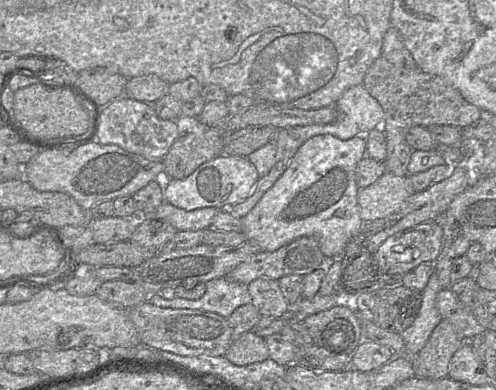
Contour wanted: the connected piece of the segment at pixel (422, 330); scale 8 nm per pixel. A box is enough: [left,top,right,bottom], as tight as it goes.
[401,272,443,359]

